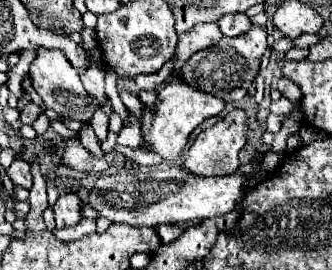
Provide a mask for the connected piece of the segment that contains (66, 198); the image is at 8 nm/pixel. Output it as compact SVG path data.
M68 192L68 194L62 194L56 200L52 210L54 210L54 216L56 216L56 226L58 228L74 226L82 218L82 200L74 192Z

